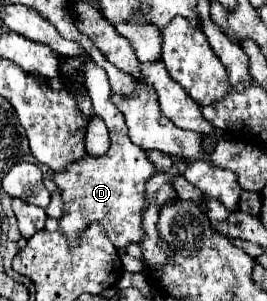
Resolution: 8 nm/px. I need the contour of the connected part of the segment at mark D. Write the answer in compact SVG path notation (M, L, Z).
M94 62L86 64L86 90L92 100L92 110L100 116L110 132L110 148L104 156L84 156L70 164L62 172L54 172L52 180L62 192L64 216L58 220L60 232L68 238L70 248L78 246L78 238L92 224L98 222L114 248L124 254L132 242L142 242L146 236L142 230L142 212L146 210L146 182L154 176L154 166L146 158L146 152L134 146L128 138L128 130L122 112L110 102L110 86L106 86L106 72Z

